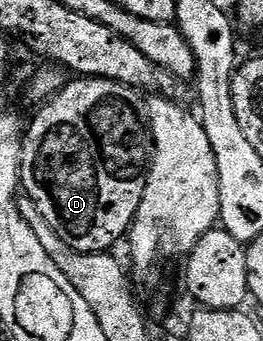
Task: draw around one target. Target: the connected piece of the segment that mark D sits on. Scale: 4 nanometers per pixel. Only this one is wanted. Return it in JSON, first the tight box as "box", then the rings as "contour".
{"box":[19,77,153,254],"contour":[[[75,77],[70,81],[64,82],[63,88],[55,92],[42,104],[43,107],[35,115],[35,120],[30,120],[29,126],[26,128],[23,137],[23,160],[21,161],[21,169],[19,177],[21,180],[22,190],[25,195],[31,198],[37,207],[38,212],[45,217],[45,221],[49,223],[49,227],[57,233],[66,245],[81,252],[82,254],[97,254],[99,252],[110,252],[111,246],[118,241],[119,238],[126,236],[130,232],[137,209],[141,205],[141,197],[145,193],[145,185],[147,184],[147,172],[151,165],[151,153],[153,150],[153,140],[151,138],[151,129],[145,118],[145,99],[136,88],[126,87],[117,81],[109,81],[108,79],[89,79],[86,77]]]}

